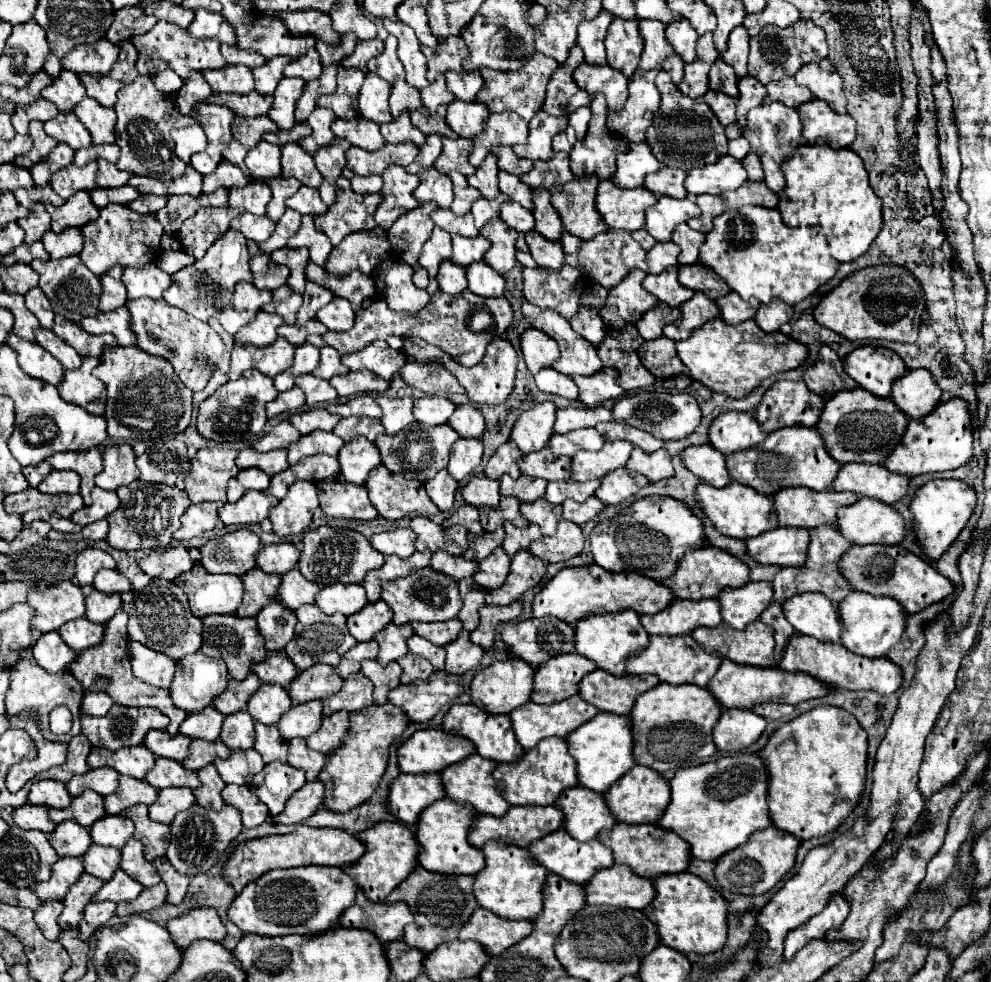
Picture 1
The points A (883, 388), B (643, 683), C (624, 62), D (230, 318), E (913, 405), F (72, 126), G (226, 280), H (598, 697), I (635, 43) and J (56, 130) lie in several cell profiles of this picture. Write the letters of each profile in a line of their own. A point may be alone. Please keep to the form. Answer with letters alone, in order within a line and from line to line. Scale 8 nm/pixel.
A
B H
C I
D
E
F J
G

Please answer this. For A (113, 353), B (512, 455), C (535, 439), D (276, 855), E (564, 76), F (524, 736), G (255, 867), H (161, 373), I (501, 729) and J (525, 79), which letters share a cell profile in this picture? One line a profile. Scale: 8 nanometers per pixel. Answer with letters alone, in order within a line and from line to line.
A H
B
C
D G
E
F
I
J

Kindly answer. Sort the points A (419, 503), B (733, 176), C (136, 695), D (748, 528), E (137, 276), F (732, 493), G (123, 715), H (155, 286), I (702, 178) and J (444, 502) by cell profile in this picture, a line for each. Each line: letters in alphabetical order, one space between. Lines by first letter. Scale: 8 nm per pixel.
A
B I
C
D F
E H
G
J

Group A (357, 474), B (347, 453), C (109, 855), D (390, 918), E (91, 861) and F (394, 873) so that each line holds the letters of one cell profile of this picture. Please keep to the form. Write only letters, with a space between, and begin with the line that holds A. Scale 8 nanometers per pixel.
A B
C E
D
F

